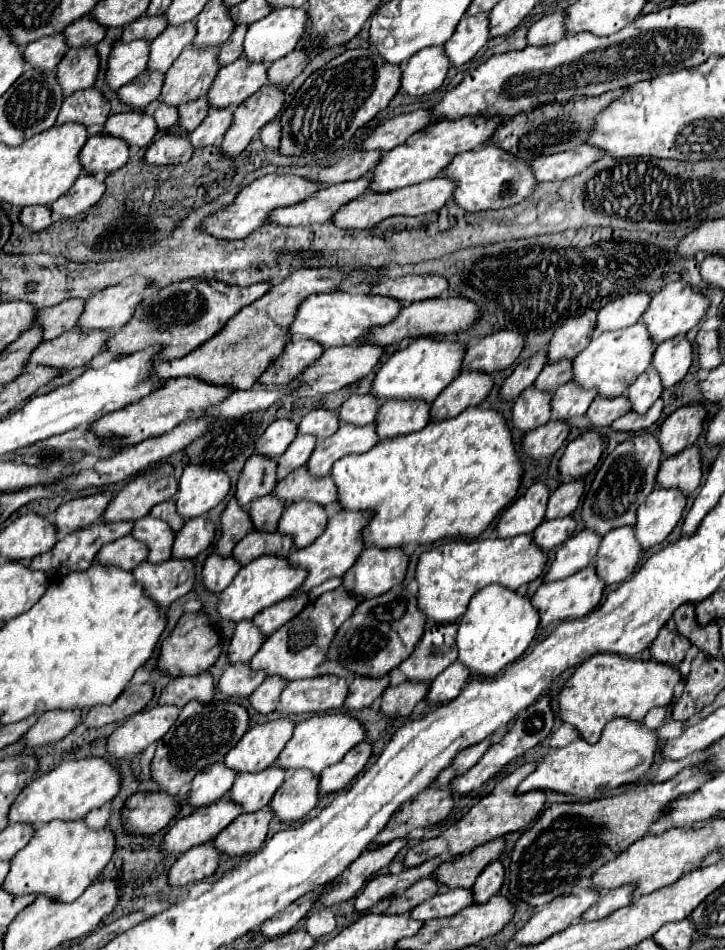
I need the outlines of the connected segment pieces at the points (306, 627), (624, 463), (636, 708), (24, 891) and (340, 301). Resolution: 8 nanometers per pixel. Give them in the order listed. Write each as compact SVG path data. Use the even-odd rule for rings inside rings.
M338 587L334 591L320 595L316 601L308 603L294 619L290 619L278 631L274 631L270 637L266 637L264 645L250 661L250 667L264 669L268 675L282 675L286 681L318 677L324 673L354 679L352 671L344 669L338 661L328 659L328 649L330 649L330 643L332 643L338 627L354 613L354 609L358 607L358 601L360 599L348 595L348 591L344 587Z
M640 433L620 443L600 465L590 491L582 503L582 523L600 535L624 525L636 523L636 509L656 487L656 473L664 461L662 447L652 433Z
M598 653L578 665L574 675L564 683L562 691L558 693L558 717L562 719L562 723L570 723L584 741L596 743L608 721L616 717L642 721L652 707L668 705L678 681L680 673L670 665L628 659L614 653Z
M84 819L50 821L48 825L38 825L32 841L12 857L12 867L2 887L16 897L38 893L64 903L76 901L86 887L98 879L102 869L112 859L114 849L114 833L108 827L90 829Z
M314 293L306 297L296 317L290 325L290 337L304 337L320 343L322 347L334 347L334 345L352 345L358 337L364 337L364 333L370 331L370 327L386 325L396 319L398 311L402 309L402 303L390 297L380 295L350 295L350 293Z

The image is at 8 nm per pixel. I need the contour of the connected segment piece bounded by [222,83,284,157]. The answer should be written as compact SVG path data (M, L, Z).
M266 83L248 101L236 107L234 123L222 141L222 153L238 155L252 141L252 137L270 123L284 105L284 87Z

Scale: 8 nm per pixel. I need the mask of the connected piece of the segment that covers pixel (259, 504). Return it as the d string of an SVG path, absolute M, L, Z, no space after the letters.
M266 495L266 497L252 501L250 517L254 521L254 529L276 531L284 509L286 509L286 503L280 501L278 497L274 497L274 495Z

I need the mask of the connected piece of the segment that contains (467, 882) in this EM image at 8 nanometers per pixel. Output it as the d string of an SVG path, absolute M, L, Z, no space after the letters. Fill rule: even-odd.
M504 839L488 841L488 843L472 849L472 853L464 853L460 857L456 857L454 861L452 859L444 861L434 871L434 877L446 889L456 889L456 887L470 889L474 885L476 877L482 873L482 869L488 863L496 861L502 849L504 849Z

